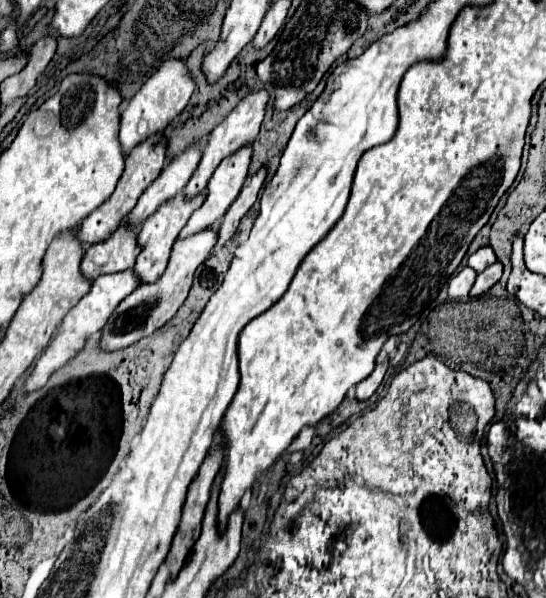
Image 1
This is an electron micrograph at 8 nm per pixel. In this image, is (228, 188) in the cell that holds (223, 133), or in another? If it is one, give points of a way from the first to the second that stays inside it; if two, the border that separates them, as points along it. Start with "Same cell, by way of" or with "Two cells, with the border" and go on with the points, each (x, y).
Two cells, with the border (206, 189), (212, 174), (224, 158), (235, 154), (244, 146), (251, 146)

